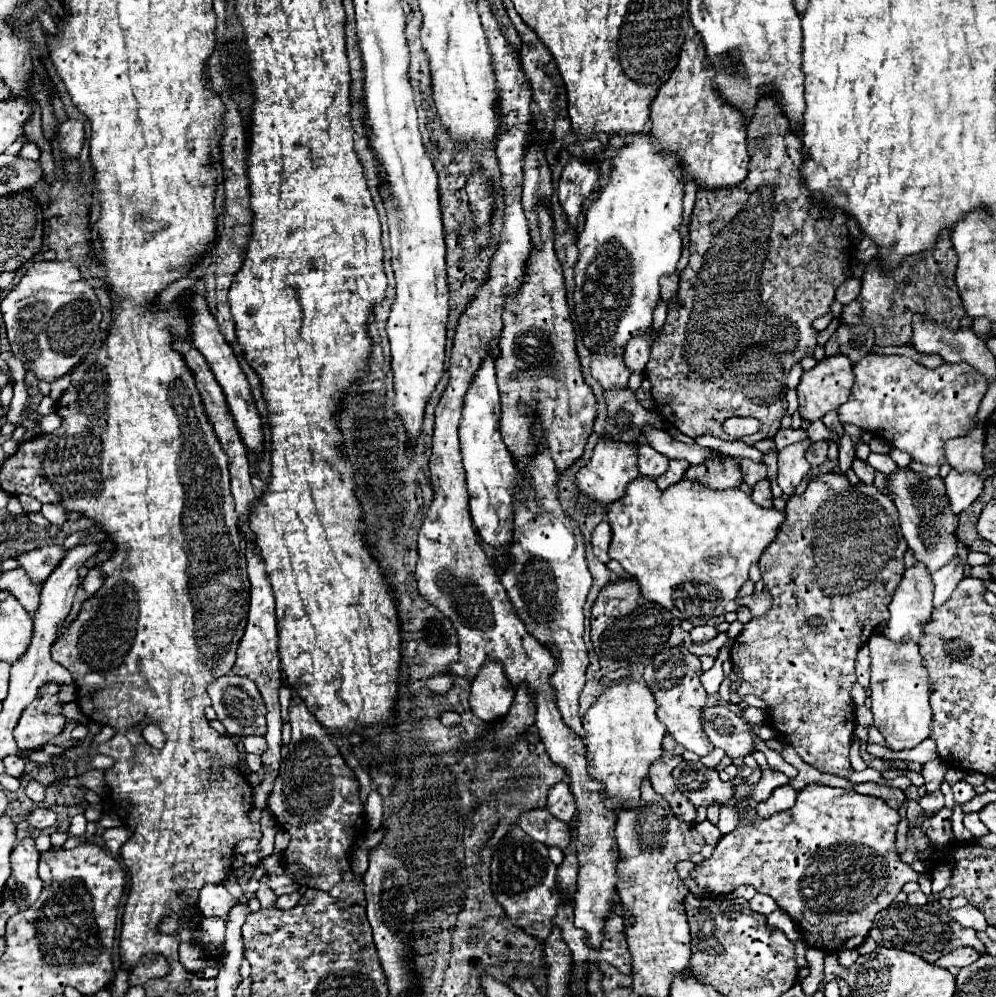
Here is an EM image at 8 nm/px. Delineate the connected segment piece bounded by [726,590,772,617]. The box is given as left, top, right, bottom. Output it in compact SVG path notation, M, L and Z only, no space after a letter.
M762 590L759 593L752 593L750 596L739 598L737 604L732 601L726 607L726 612L735 612L738 607L746 606L753 617L758 617L765 614L772 606L772 597L767 590Z

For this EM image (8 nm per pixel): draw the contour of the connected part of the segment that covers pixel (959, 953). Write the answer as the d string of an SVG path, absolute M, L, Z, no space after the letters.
M970 946L968 948L960 948L960 950L954 950L946 956L942 956L940 960L936 960L934 964L936 966L942 966L942 968L950 968L950 966L958 966L958 968L964 968L968 964L974 964L976 960L980 958L980 952L978 950L972 950Z

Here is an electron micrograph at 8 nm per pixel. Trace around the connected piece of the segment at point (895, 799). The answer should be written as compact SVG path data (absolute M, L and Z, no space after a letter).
M876 782L856 784L854 790L864 790L864 794L882 798L882 800L884 800L888 806L892 806L892 808L898 808L898 804L906 800L906 796L904 796L904 792L902 792L900 788L892 788L892 786L884 786L884 784L876 784Z

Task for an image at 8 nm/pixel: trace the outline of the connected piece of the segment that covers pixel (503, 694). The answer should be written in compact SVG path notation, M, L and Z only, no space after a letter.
M486 662L472 680L470 708L484 722L496 722L508 714L514 702L514 686L504 678L500 662Z

